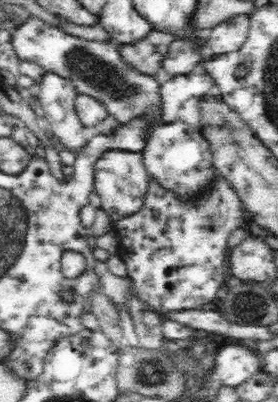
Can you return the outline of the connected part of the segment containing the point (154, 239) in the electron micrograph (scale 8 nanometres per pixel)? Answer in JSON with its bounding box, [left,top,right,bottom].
[113,165,251,314]

